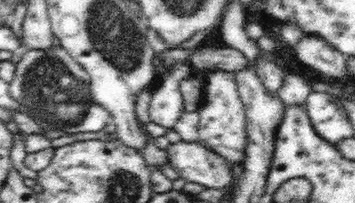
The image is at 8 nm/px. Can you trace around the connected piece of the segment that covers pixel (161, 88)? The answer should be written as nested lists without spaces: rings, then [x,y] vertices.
[[[164,74],[162,83],[152,89],[148,110],[150,120],[154,124],[172,129],[182,113],[185,112],[184,99],[179,86],[180,82],[170,82],[170,80],[166,80]]]

